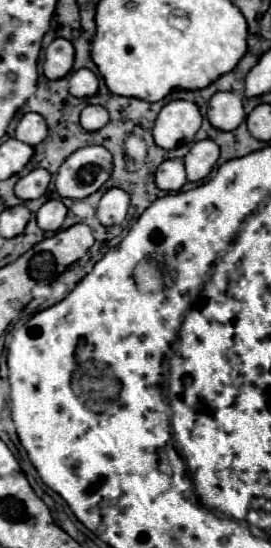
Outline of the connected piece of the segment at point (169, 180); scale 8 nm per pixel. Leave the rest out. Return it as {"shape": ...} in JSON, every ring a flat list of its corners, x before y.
{"shape":[[165,160,155,172,155,184,159,190,179,192,185,182,185,166,181,160]]}

